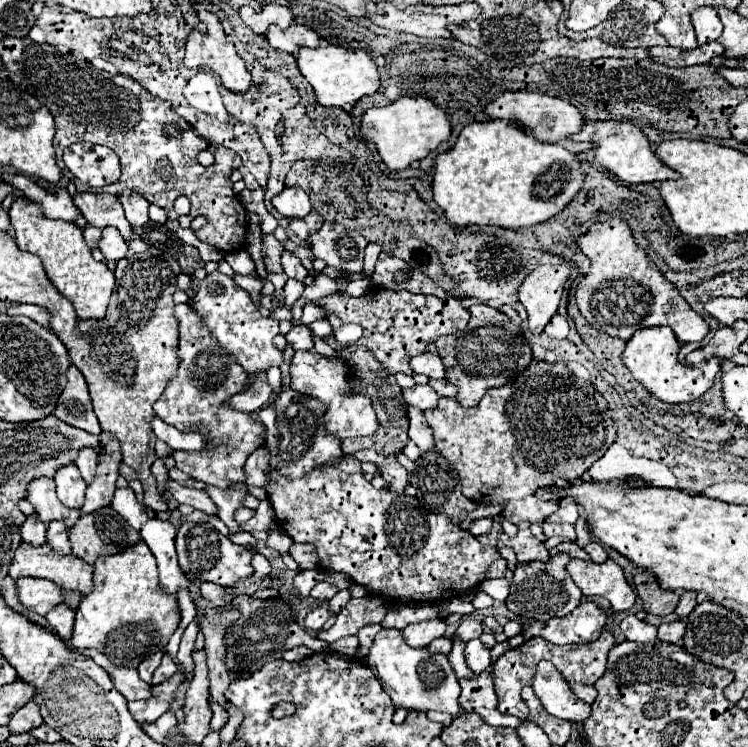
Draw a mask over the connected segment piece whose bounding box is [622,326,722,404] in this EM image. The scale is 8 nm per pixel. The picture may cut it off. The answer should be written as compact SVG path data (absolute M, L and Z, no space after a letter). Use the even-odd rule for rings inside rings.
M670 326L640 328L638 332L634 332L630 342L626 344L622 360L630 368L632 376L638 382L642 382L660 400L670 404L692 402L712 388L718 372L722 370L722 360L710 358L708 362L702 362L700 366L686 366L678 362L678 350L680 350L680 344Z

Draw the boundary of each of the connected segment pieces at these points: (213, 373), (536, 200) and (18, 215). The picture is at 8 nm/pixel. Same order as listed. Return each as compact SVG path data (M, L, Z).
M176 304L174 314L180 320L180 366L160 400L154 402L154 412L178 430L196 430L210 440L210 448L204 448L202 452L174 450L172 458L176 460L176 468L194 480L202 480L204 484L218 488L230 488L230 484L236 482L246 484L246 458L264 444L266 426L260 420L254 420L248 412L224 406L234 394L246 390L246 372L242 372L238 360L234 360L214 340L214 336L210 336L210 330L206 324L202 324L202 318L188 304Z
M508 120L472 122L464 126L452 150L440 154L434 166L432 192L436 204L446 212L446 218L456 226L480 224L480 226L502 226L522 228L560 214L572 198L584 186L586 174L580 168L576 154L568 152L562 144L548 144L536 140L528 130L510 124Z
M22 196L14 200L10 208L10 220L16 230L18 248L28 250L42 258L48 278L64 296L68 296L68 300L76 308L78 318L80 320L104 318L110 294L114 290L114 272L104 262L92 258L92 250L88 248L82 230L72 222L46 218L40 204L34 204Z

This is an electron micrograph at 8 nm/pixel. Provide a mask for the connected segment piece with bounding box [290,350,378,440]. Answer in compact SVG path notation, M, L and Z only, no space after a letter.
M296 352L290 364L290 374L292 374L292 388L300 394L308 394L318 398L320 402L328 404L328 410L324 414L324 424L326 430L336 436L338 440L342 438L354 438L362 434L374 434L378 430L378 420L372 408L372 402L362 396L362 394L352 394L348 382L346 382L346 366L342 364L340 358L326 358L318 352Z

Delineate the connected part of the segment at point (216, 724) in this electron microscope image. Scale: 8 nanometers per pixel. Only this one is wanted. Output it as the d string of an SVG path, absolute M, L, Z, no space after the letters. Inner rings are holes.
M210 698L210 706L212 706L212 712L214 712L214 718L212 718L212 730L220 730L226 722L228 722L228 712L216 704L212 698Z

